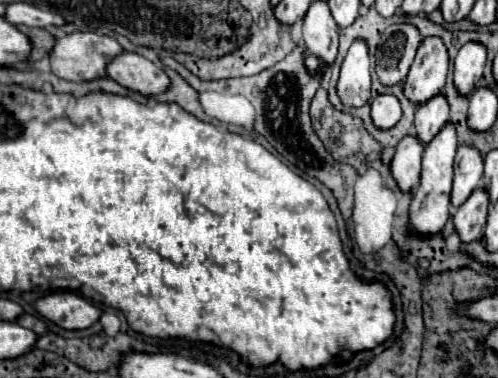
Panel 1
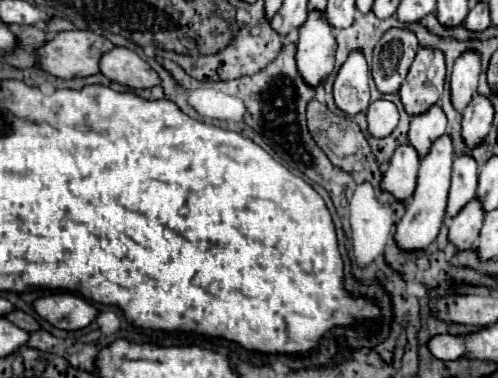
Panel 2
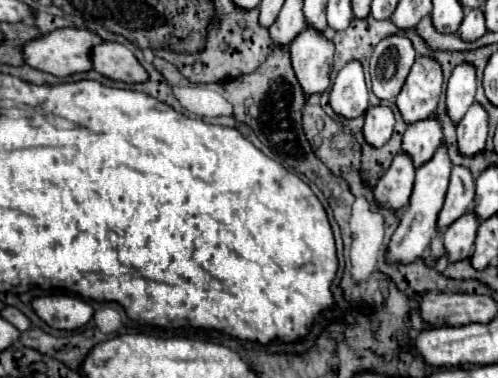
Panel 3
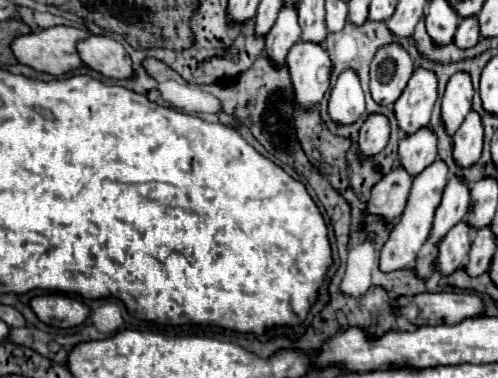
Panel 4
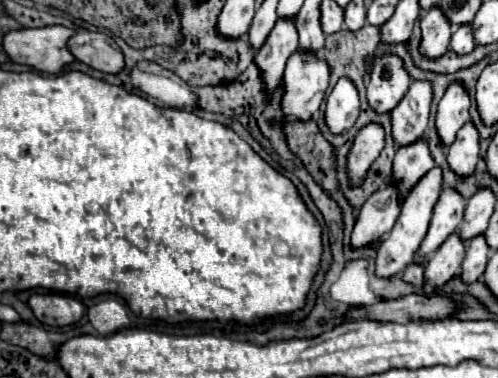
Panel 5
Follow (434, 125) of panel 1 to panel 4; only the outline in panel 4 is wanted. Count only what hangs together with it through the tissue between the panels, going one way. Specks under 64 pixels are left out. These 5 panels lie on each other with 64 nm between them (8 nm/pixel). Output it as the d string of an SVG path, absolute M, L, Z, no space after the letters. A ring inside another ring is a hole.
M422 126L418 128L414 134L406 134L400 140L400 164L404 164L404 168L408 168L408 172L412 172L412 176L420 174L428 164L432 164L432 160L436 160L438 150L438 136L430 126Z

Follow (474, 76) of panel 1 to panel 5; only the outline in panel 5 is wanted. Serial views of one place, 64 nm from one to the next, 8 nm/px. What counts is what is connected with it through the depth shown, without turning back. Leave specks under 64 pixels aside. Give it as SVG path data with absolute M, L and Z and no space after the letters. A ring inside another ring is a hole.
M452 82L446 94L442 96L436 114L436 128L444 146L450 146L452 140L456 138L456 132L470 120L468 110L470 110L468 90L460 82Z

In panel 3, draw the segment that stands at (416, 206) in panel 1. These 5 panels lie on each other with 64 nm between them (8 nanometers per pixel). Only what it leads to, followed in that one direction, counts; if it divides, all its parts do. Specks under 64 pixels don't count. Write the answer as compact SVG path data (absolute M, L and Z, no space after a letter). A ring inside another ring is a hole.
M442 142L438 146L438 150L434 152L434 156L426 164L422 164L416 172L412 198L410 198L408 206L402 210L400 224L398 224L396 232L392 234L392 240L388 244L386 256L388 256L390 262L414 262L414 260L424 256L426 248L430 246L430 240L438 232L438 214L442 210L444 196L446 196L446 190L448 190L450 170L452 170L452 162L450 162L450 156L448 156L448 148Z

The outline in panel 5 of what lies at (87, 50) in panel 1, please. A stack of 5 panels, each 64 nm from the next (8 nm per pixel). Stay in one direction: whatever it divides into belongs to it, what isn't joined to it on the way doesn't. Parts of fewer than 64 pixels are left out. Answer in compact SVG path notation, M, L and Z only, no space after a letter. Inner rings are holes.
M66 26L10 30L4 36L4 50L18 64L30 66L38 72L58 74L64 66L76 60L68 50L68 40L74 34L76 30Z

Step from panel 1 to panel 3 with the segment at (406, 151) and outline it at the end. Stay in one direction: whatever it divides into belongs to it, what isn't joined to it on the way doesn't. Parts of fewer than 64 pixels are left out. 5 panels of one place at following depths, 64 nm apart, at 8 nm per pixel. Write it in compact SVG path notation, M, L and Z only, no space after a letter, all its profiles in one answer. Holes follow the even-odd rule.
M398 152L388 172L378 180L374 188L376 202L394 210L402 210L408 204L414 188L414 174L416 174L416 168L414 168L412 156L406 152Z

